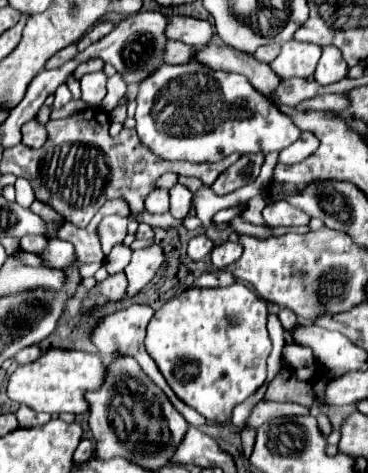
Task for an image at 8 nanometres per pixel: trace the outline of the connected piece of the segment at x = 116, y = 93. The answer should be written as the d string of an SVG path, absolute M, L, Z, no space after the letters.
M115 73L113 77L109 77L109 83L107 83L107 95L101 103L101 107L105 111L111 111L115 109L115 105L119 103L119 99L127 93L127 83L123 81L123 77L119 77L119 73Z

